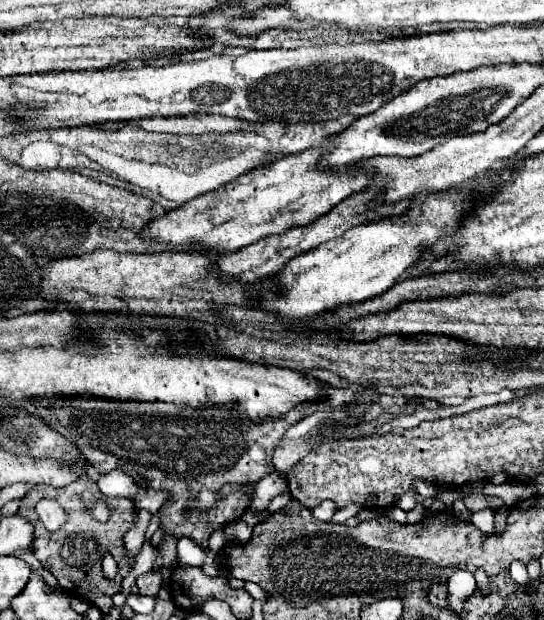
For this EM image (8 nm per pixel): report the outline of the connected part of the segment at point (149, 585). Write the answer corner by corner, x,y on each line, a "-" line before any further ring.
149,571
141,577
137,577
137,587
139,587
139,593
141,595
149,595
149,597
155,597
163,585
163,575
159,571

